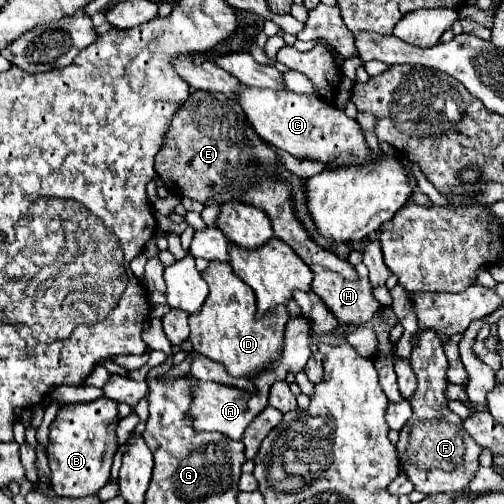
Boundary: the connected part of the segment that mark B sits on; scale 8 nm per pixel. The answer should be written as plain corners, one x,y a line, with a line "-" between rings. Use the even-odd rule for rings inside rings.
99,397
89,403
69,403
57,411
49,427
47,459
51,467
51,487
59,497
87,497
111,479
111,463
117,451
119,411
117,401

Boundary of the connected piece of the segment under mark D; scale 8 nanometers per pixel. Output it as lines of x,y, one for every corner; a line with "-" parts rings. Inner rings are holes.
209,263
203,271
203,279
209,285
209,295
201,311
189,315
191,335
189,341
193,349
221,365
233,377
255,379
269,367
281,361
283,333
289,321
287,307
277,307
261,319
255,319
255,295
249,285
245,285
227,263

